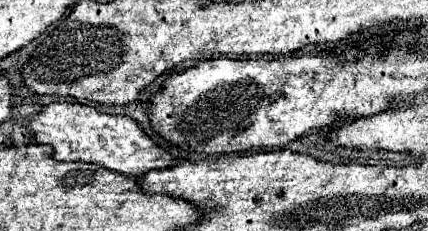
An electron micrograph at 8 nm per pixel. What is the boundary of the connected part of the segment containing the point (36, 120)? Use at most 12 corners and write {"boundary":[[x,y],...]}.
{"boundary":[[54,102],[30,120],[56,160],[144,176],[178,162],[130,116]]}

